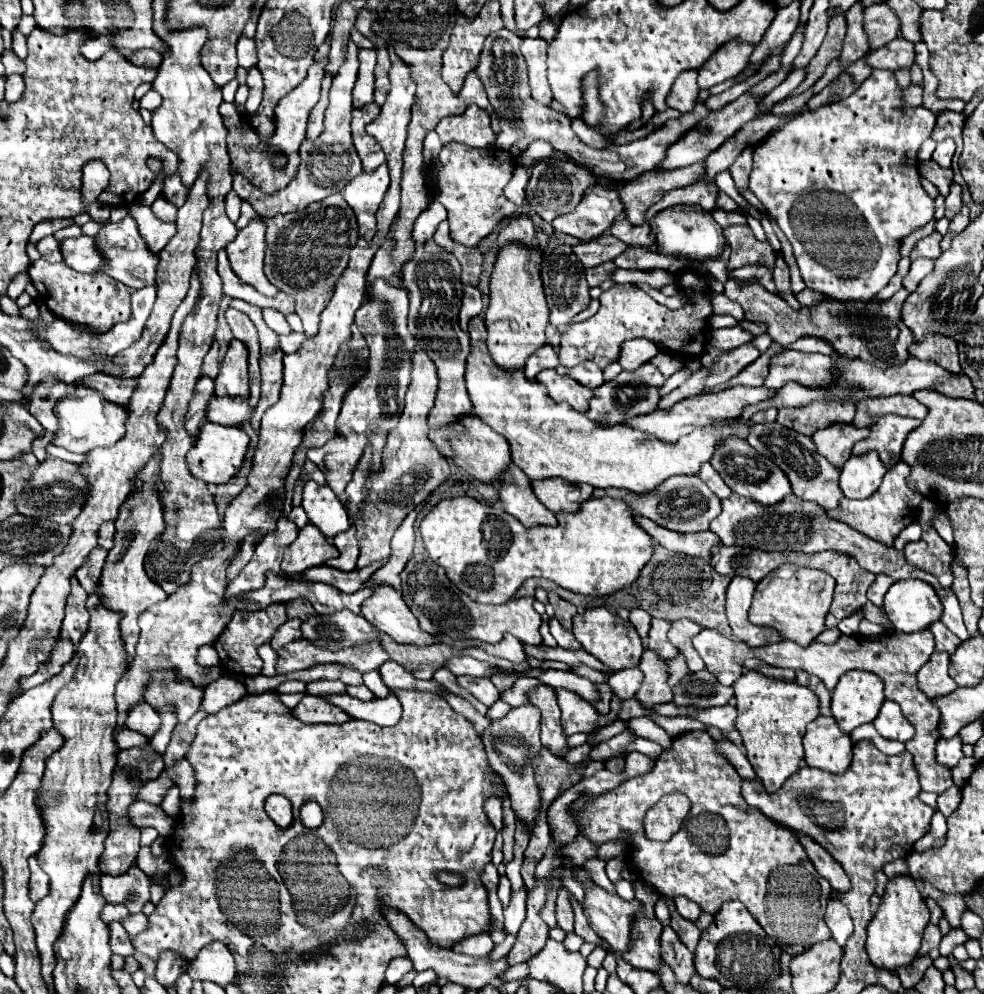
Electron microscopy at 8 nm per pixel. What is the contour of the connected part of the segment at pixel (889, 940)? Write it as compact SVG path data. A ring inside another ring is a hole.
M900 876L890 880L882 896L882 904L868 924L866 952L870 962L876 968L884 968L884 970L898 970L902 966L910 966L918 956L922 932L928 926L928 920L930 920L930 912L916 882L910 876Z

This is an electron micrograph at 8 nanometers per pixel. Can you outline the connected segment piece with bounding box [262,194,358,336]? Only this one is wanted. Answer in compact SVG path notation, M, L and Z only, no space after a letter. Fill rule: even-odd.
M332 194L298 212L262 218L262 222L266 224L266 278L278 290L294 298L296 312L304 324L304 334L314 336L318 332L318 314L330 300L330 290L346 268L350 250L358 242L356 218L342 194Z

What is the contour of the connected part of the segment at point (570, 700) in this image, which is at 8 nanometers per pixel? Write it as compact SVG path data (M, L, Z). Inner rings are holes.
M564 688L558 689L557 702L562 710L562 728L568 736L576 734L576 732L592 732L598 726L606 726L606 724L614 722L620 714L620 708L622 708L622 700L612 696L610 712L606 716L600 716L576 692L570 692Z

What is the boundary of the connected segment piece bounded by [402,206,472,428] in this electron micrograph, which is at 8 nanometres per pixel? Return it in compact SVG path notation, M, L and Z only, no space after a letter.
M430 206L422 212L414 224L412 232L414 256L408 260L402 276L406 280L406 290L410 298L408 312L408 330L416 338L420 348L426 348L430 360L434 360L438 372L438 392L434 408L428 416L430 428L440 428L458 420L472 410L466 386L464 386L464 366L470 352L470 336L458 324L458 312L462 304L462 282L460 282L460 264L452 252L442 250L434 242L434 232L430 230Z

